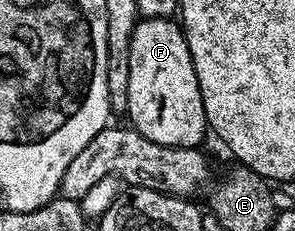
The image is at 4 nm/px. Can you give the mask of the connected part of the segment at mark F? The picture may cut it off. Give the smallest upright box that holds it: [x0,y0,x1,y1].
[125,17,209,149]

